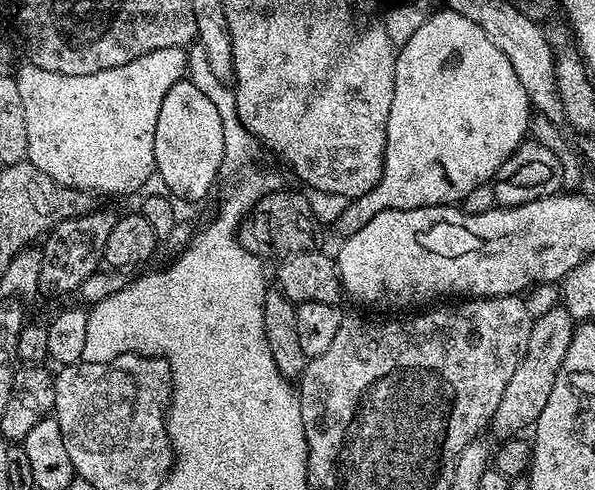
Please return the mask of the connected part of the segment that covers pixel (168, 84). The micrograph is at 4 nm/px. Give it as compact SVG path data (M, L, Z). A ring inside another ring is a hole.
M181 48L152 50L152 54L144 54L124 66L83 76L40 70L40 66L29 62L23 65L22 69L17 69L16 79L20 86L20 98L24 102L24 123L28 129L26 160L65 188L80 188L91 194L108 192L112 196L140 193L148 176L156 172L156 118L160 118L164 94L168 94L168 90L172 90L172 86L187 75L187 53Z

